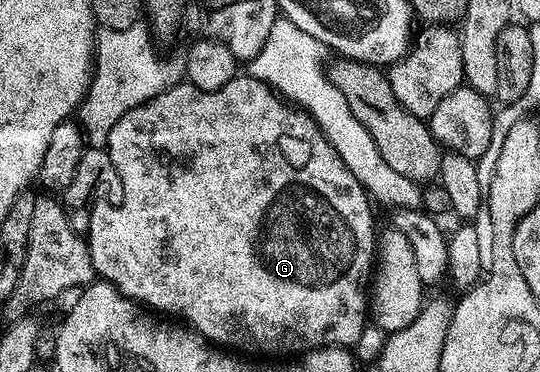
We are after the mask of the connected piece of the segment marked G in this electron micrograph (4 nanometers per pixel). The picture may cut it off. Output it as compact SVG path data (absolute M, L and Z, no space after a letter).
M248 75L233 77L231 83L227 83L227 87L223 87L219 91L199 91L188 83L178 83L171 86L167 91L155 95L147 103L143 103L139 107L127 111L127 115L123 115L123 119L119 119L119 123L115 123L115 128L111 130L107 152L113 164L113 173L115 177L121 180L121 205L94 204L89 214L87 244L91 263L94 265L94 271L100 280L109 282L109 284L114 285L125 297L131 298L132 301L138 302L142 306L156 311L158 314L172 315L174 318L188 323L198 333L202 333L212 344L218 347L224 347L229 351L244 351L249 355L261 355L257 353L289 353L285 355L300 355L308 353L311 349L356 346L358 339L360 339L367 327L367 286L370 284L371 274L375 269L374 206L371 204L369 194L366 193L365 188L359 183L359 179L355 179L355 175L351 175L351 171L343 163L343 159L339 159L335 147L331 147L331 143L323 135L323 131L317 127L315 119L309 116L304 109L282 99L268 85L264 85L259 79Z

